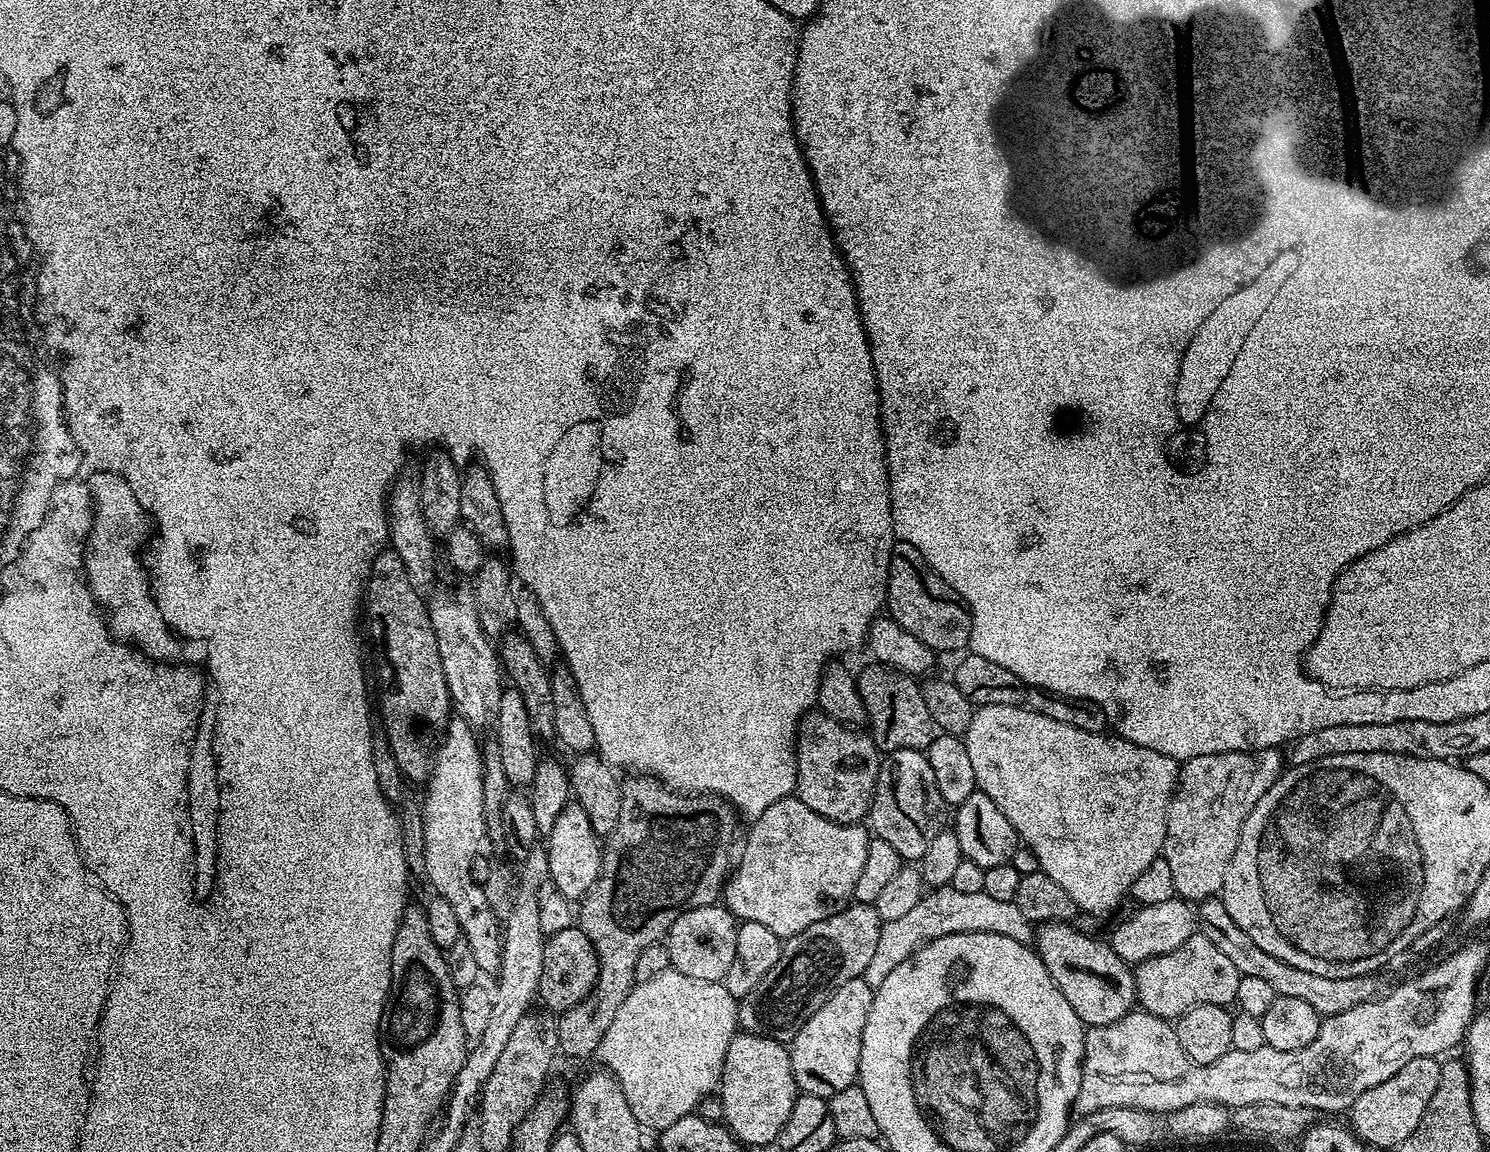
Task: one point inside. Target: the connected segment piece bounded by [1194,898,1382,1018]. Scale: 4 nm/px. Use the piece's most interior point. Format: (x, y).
(1329, 996)

